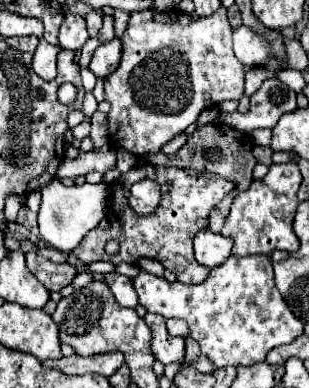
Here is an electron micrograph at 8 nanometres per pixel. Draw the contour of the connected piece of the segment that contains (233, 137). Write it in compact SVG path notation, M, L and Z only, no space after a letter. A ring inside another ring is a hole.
M207 124L207 126L199 126L175 154L165 156L165 154L157 152L157 154L147 154L143 158L157 166L175 166L175 168L193 168L193 170L203 170L203 172L215 172L215 174L221 174L225 180L231 180L235 184L235 188L221 200L221 204L209 216L209 228L219 234L219 230L229 214L229 206L231 206L233 198L239 192L247 190L249 184L253 182L251 172L253 172L253 166L257 164L257 160L253 158L251 150L253 150L253 140L249 134L239 132L235 128L227 128L225 124Z

